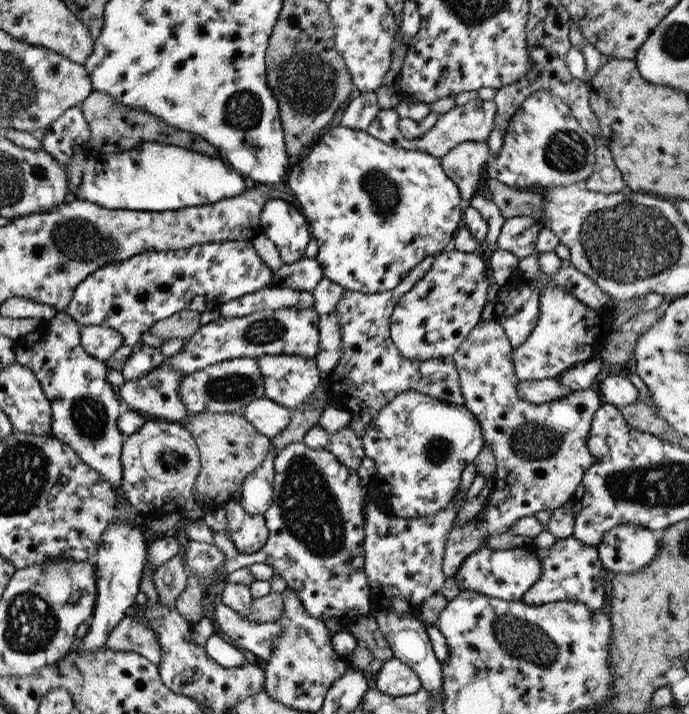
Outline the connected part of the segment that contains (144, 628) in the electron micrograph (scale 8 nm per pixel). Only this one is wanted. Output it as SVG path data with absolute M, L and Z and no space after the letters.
M133 604L107 635L105 647L111 650L135 652L157 665L161 662L161 649L159 649L161 645L157 643L159 639L149 625L133 619L135 612L137 605Z

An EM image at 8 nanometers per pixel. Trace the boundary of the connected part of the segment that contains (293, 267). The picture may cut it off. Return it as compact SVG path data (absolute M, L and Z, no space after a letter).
M304 256L294 264L281 264L272 277L271 286L282 286L309 293L315 289L319 280L324 278L315 259Z

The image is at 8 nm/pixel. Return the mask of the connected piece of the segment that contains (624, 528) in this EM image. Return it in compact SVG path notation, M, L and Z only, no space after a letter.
M627 524L615 526L603 533L601 542L595 548L601 565L614 573L633 573L647 565L658 550L658 532L651 531L643 526L629 526Z

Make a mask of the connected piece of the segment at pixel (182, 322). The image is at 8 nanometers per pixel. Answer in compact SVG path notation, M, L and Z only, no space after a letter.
M183 310L169 318L157 320L147 332L164 340L178 337L188 340L201 326L199 317L199 314L194 311Z

